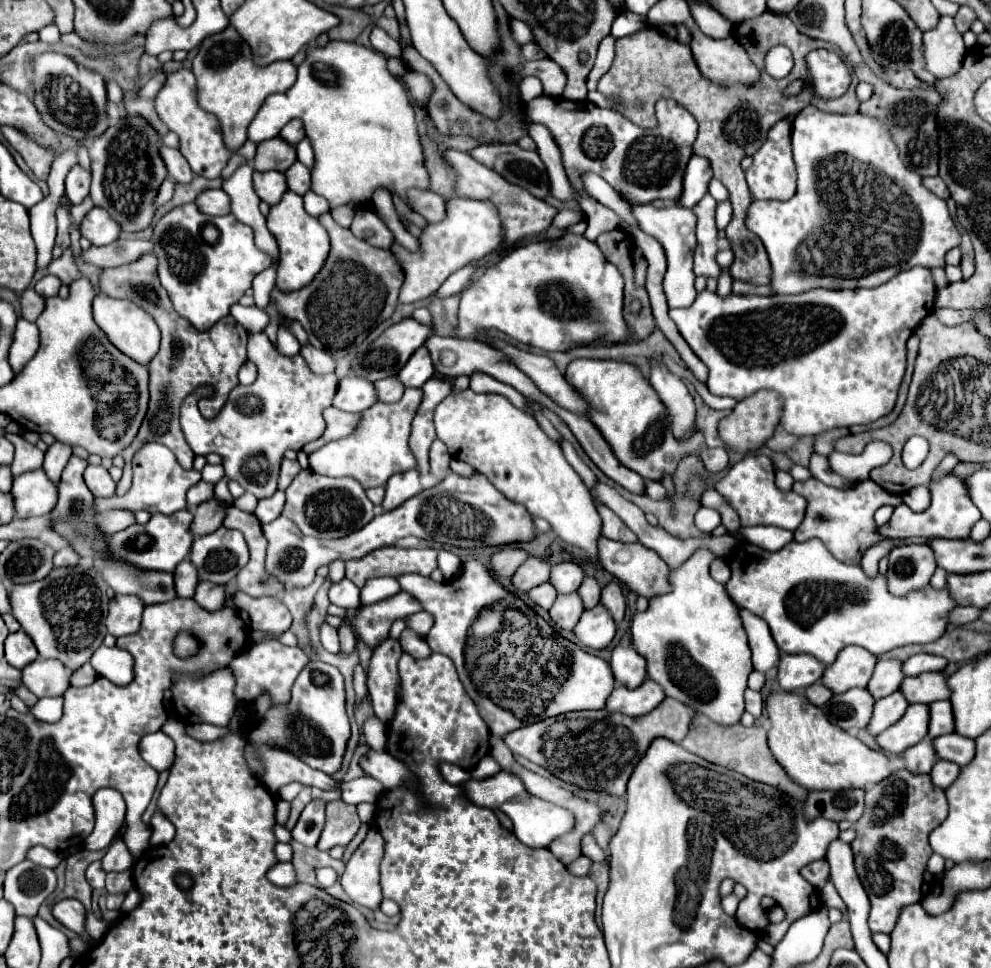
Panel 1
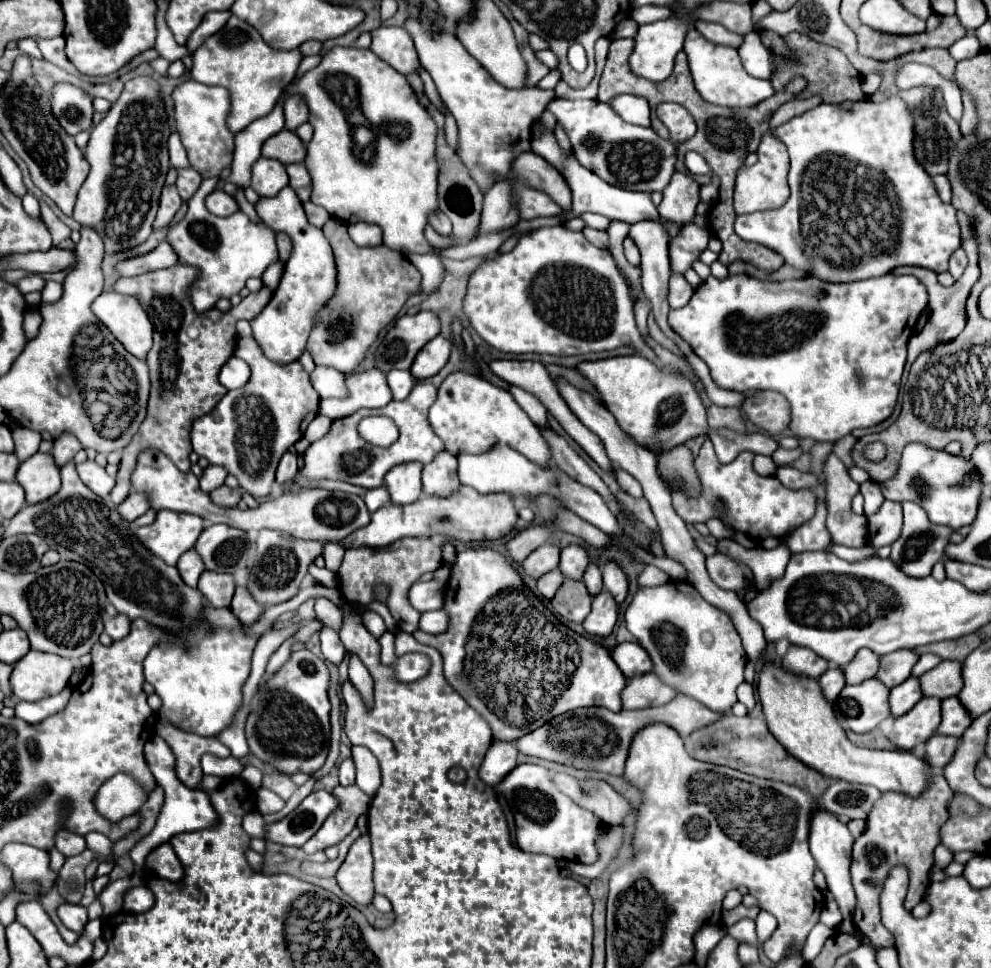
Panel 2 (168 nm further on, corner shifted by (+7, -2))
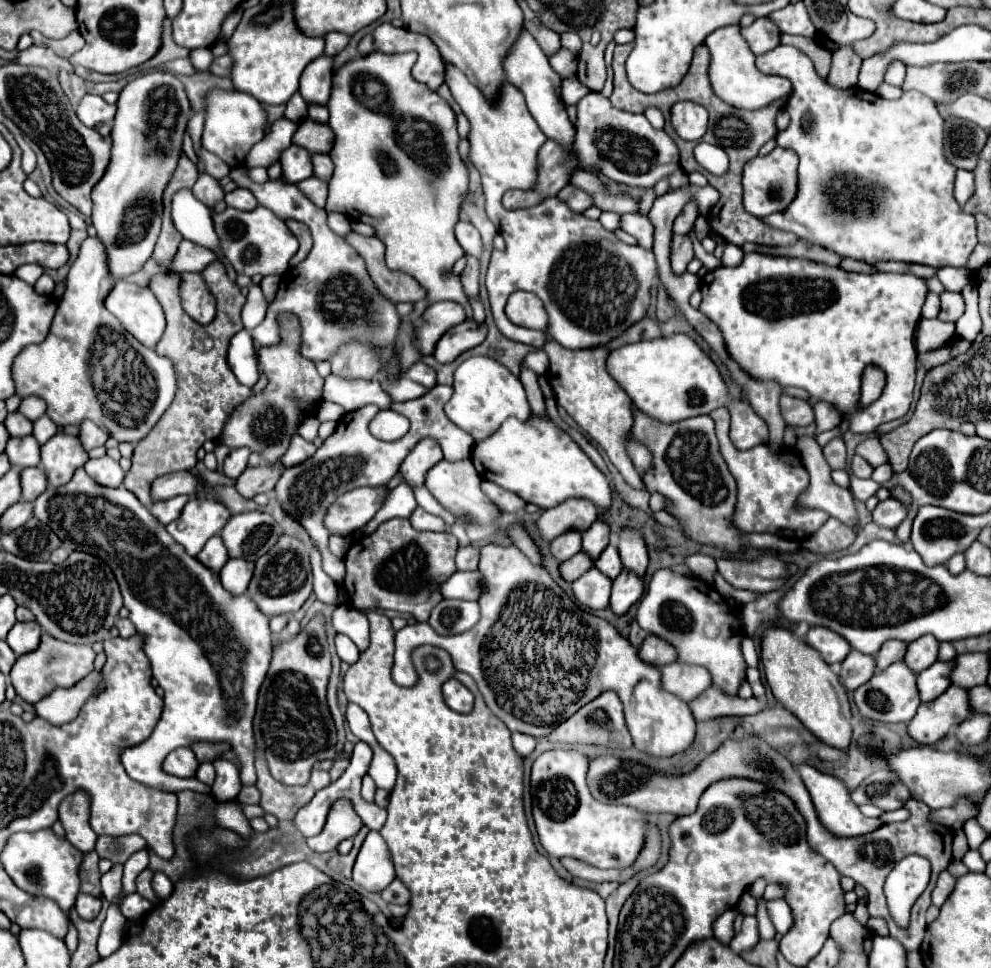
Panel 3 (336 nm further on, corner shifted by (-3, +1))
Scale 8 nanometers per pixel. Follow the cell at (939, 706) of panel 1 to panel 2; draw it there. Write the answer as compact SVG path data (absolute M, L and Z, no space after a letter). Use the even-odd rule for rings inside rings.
M949 697L941 701L941 723L937 727L937 733L961 737L969 725L971 725L971 717L967 715L967 711L963 709L957 697Z

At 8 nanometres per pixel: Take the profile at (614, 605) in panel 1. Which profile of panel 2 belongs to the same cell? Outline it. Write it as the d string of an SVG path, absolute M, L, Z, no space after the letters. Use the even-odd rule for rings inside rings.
M615 563L605 565L605 569L603 569L603 587L613 595L617 605L623 603L623 599L627 595L627 577Z

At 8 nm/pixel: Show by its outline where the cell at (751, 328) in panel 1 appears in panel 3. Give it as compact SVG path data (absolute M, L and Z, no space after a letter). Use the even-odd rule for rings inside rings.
M749 252L737 268L719 266L707 272L701 278L701 294L703 302L699 310L723 330L729 354L753 378L777 380L783 386L797 386L811 394L811 404L825 400L837 406L843 416L849 416L851 432L855 434L871 434L883 422L901 418L909 412L917 360L913 336L927 296L925 280L913 274L857 274L805 258ZM867 366L881 368L887 376L887 384L877 402L869 408L859 408L857 400L861 398L861 376Z

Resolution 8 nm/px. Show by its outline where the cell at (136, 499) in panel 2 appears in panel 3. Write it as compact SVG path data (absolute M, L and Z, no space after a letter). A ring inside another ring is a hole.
M189 470L165 474L165 476L161 476L153 482L151 496L153 496L155 502L173 498L173 496L179 496L179 494L191 496L191 490L195 490L195 478L199 478L199 476L189 472Z

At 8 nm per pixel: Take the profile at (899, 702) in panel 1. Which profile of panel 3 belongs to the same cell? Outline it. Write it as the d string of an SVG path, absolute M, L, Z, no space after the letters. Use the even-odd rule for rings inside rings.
M937 660L933 666L923 670L917 676L917 686L921 694L921 702L931 702L937 696L941 696L951 686L951 670L955 666L955 660L941 662Z

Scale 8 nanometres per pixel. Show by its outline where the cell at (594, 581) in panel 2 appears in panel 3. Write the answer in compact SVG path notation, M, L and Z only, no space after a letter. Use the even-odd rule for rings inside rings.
M609 544L609 546L601 552L601 556L597 558L595 566L597 566L605 576L609 576L611 580L617 578L619 572L623 570L623 564L621 564L621 558L619 558L619 550L617 550L617 546Z

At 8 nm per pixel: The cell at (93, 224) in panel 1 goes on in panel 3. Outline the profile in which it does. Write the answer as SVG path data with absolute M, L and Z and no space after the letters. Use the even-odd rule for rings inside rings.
M87 238L81 244L79 256L69 270L65 298L59 300L59 308L45 342L27 346L15 358L13 378L17 394L21 398L35 394L47 402L47 416L57 426L81 424L89 418L107 430L117 442L139 442L151 432L151 428L173 402L177 390L177 374L169 358L159 356L155 350L143 346L109 314L105 308L105 298L113 290L113 284L115 280L109 274L103 244L99 238Z

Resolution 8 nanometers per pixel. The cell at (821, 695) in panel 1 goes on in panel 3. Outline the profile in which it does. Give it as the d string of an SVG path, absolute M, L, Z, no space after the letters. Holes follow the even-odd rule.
M851 650L849 656L841 664L841 682L847 690L857 690L861 684L865 684L873 674L877 672L875 656L859 654L859 650Z

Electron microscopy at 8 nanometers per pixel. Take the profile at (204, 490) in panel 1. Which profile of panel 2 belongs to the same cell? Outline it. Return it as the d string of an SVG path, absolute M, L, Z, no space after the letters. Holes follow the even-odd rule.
M209 465L209 467L203 471L203 477L199 479L201 491L209 493L209 491L221 487L223 481L225 481L225 477L227 477L227 471L225 471L223 467L219 467L219 465Z

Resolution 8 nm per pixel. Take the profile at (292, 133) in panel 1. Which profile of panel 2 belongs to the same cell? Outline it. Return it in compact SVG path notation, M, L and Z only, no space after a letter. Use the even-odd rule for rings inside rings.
M289 97L285 101L285 129L295 131L307 121L307 105L299 97Z

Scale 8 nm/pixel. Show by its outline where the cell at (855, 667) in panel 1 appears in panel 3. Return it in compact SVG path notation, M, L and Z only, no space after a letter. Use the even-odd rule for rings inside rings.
M887 640L881 650L875 654L875 660L877 660L877 668L879 670L885 670L887 666L891 666L893 662L901 660L905 656L905 650L907 650L907 642L899 642L899 640Z

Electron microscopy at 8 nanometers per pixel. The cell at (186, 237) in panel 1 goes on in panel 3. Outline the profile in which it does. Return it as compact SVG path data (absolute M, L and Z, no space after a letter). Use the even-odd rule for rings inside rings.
M257 206L251 212L227 208L221 214L213 212L213 218L215 218L215 230L221 240L221 248L227 256L227 260L237 270L237 274L245 274L245 276L277 274L277 276L283 276L289 268L289 260L299 250L297 238L291 234L287 224L281 218L277 218L269 208Z

